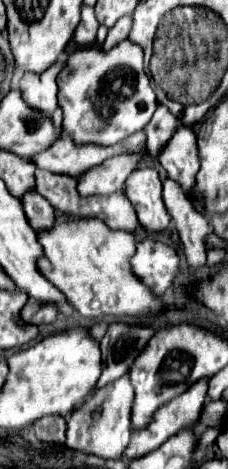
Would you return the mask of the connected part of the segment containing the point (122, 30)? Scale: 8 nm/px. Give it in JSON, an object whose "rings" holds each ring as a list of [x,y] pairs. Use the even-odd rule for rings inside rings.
{"rings":[[[123,18],[123,20],[119,20],[111,30],[109,30],[109,34],[107,34],[107,38],[105,38],[105,42],[103,42],[103,50],[111,50],[115,44],[119,44],[119,42],[123,42],[127,36],[129,36],[129,30],[131,30],[131,18]]]}

